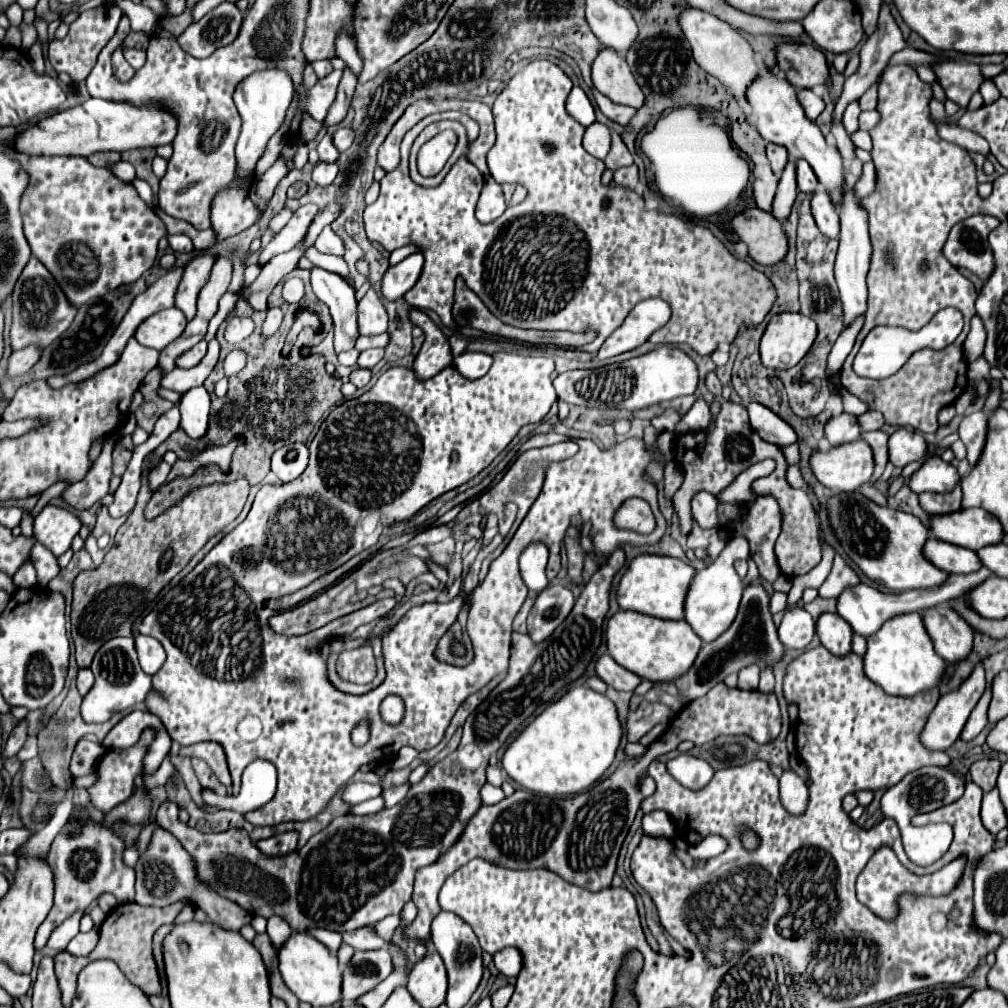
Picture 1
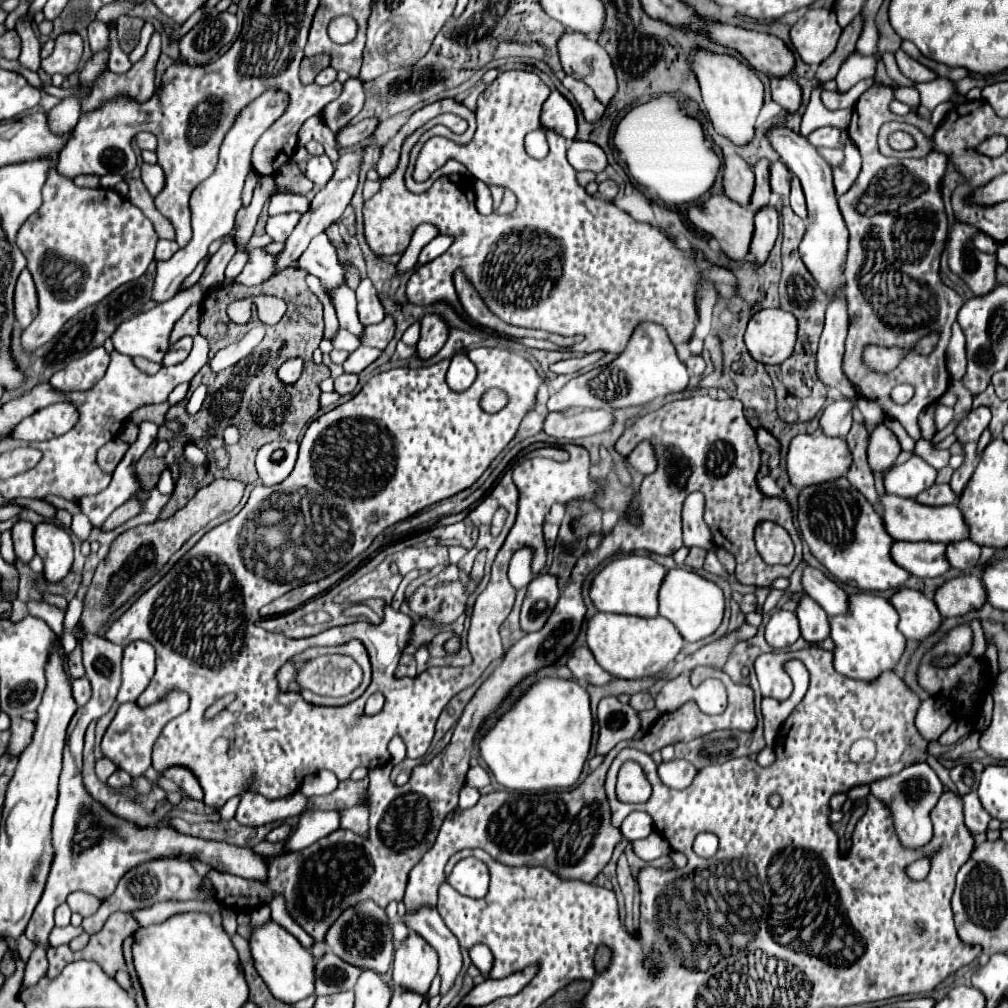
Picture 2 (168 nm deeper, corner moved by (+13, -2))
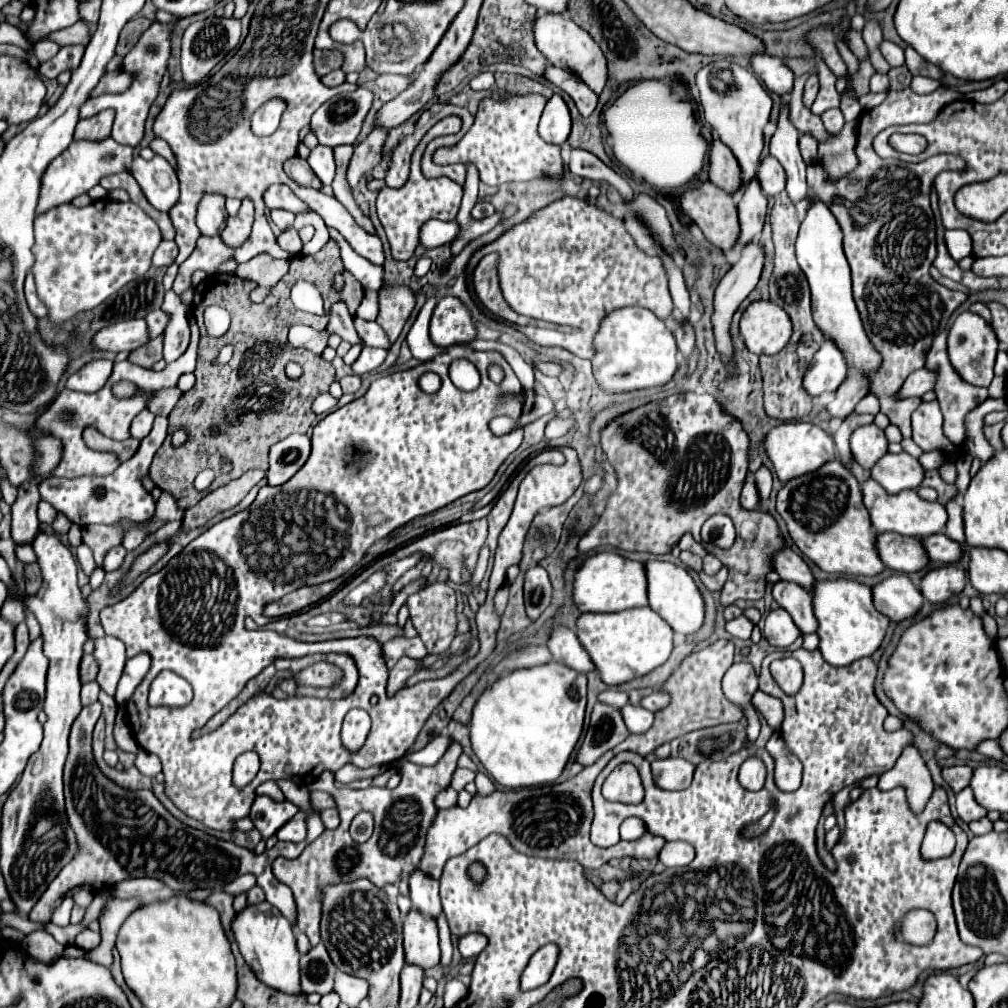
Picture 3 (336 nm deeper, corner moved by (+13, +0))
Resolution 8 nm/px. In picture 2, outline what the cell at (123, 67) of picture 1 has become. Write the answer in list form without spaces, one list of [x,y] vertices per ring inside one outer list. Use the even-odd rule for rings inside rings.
[[[99,19],[91,21],[89,27],[87,27],[87,37],[89,37],[91,49],[99,51],[99,47],[103,47],[103,43],[107,43],[107,39],[109,39],[109,27],[107,27],[107,23],[103,23]]]

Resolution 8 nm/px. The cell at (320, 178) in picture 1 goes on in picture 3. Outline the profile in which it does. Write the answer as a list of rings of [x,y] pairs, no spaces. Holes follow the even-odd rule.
[[[317,145],[311,155],[309,155],[309,165],[315,171],[315,175],[321,179],[323,185],[331,185],[333,177],[335,177],[335,161],[333,161],[333,151],[331,147],[323,147]]]

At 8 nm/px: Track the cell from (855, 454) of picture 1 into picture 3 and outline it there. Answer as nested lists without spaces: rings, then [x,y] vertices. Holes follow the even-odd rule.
[[[805,421],[785,423],[785,425],[771,429],[765,439],[765,451],[771,457],[773,469],[783,483],[791,481],[795,477],[801,477],[803,473],[813,473],[815,469],[819,469],[819,465],[825,465],[827,461],[837,459],[833,437],[829,433],[825,433],[821,427],[817,427],[813,423],[805,423]]]

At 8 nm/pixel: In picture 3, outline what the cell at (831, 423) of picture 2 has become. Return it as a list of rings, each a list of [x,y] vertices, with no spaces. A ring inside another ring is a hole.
[[[811,201],[811,207],[807,209],[807,215],[801,223],[801,231],[797,237],[797,261],[803,273],[807,275],[811,287],[811,307],[817,327],[837,343],[849,363],[845,383],[835,391],[835,399],[827,405],[831,417],[845,419],[855,411],[855,405],[867,395],[867,373],[875,371],[881,365],[881,355],[873,349],[871,341],[867,339],[859,319],[859,311],[853,301],[851,269],[843,253],[843,233],[839,229],[839,223],[835,221],[835,215],[821,201]]]

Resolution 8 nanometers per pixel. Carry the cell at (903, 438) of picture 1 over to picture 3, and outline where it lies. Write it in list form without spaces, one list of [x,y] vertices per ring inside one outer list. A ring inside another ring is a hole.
[[[863,425],[851,435],[851,451],[863,469],[871,469],[889,451],[889,441],[877,425]]]

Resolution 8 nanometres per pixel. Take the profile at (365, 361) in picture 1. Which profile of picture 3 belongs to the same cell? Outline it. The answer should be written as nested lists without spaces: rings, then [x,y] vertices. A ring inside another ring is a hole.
[[[365,345],[359,359],[351,365],[351,369],[353,369],[355,375],[365,375],[365,373],[377,369],[385,361],[385,357],[387,357],[385,349],[375,349],[375,347]]]

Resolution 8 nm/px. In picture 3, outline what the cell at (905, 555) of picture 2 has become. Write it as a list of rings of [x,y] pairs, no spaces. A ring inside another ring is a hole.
[[[883,533],[877,535],[877,551],[881,561],[899,573],[915,573],[929,565],[927,551],[923,551],[923,541],[917,537],[899,537]]]

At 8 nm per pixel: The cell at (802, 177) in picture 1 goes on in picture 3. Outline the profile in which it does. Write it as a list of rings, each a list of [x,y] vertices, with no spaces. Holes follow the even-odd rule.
[[[765,157],[759,167],[759,181],[765,195],[779,195],[785,189],[785,171],[775,157]]]

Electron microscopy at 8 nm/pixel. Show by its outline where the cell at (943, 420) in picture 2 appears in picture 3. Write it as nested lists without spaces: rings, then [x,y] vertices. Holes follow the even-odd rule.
[[[943,331],[935,337],[933,341],[933,347],[929,349],[927,353],[927,369],[933,369],[939,373],[937,377],[937,385],[935,385],[935,393],[937,393],[937,401],[941,405],[941,411],[943,411],[943,433],[945,437],[953,443],[953,445],[961,445],[963,437],[965,437],[965,425],[963,425],[963,419],[965,415],[977,407],[979,403],[983,403],[987,399],[987,389],[981,389],[981,387],[975,387],[967,381],[963,381],[963,377],[959,377],[959,373],[955,373],[955,367],[951,365],[949,357],[947,357],[947,333],[949,331]]]

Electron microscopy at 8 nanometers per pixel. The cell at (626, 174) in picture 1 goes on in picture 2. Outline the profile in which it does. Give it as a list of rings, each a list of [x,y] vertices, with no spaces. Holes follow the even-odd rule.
[[[611,179],[599,183],[599,197],[607,199],[607,201],[613,201],[615,195],[617,195],[617,191],[619,191],[619,187],[617,187],[617,183],[611,181]]]

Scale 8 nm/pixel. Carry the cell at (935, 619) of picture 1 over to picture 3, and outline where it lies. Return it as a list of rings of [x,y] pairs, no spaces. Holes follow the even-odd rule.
[[[893,575],[873,587],[873,603],[883,615],[899,623],[915,617],[923,607],[925,597],[907,575]]]

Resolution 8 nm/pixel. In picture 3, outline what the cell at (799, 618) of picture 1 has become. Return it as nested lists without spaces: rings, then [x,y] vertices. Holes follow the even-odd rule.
[[[777,607],[773,609],[767,617],[765,617],[765,629],[763,629],[763,637],[769,641],[769,645],[773,647],[789,647],[797,637],[801,635],[801,631],[797,629],[797,625],[793,623],[791,615]]]

